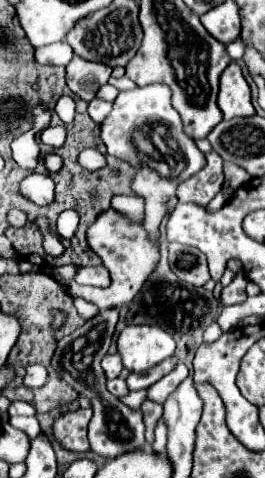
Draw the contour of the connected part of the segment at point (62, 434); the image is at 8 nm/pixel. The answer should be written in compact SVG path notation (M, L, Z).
M76 409L66 411L54 419L52 437L66 449L74 453L86 453L88 445L87 427L92 418L92 410Z

